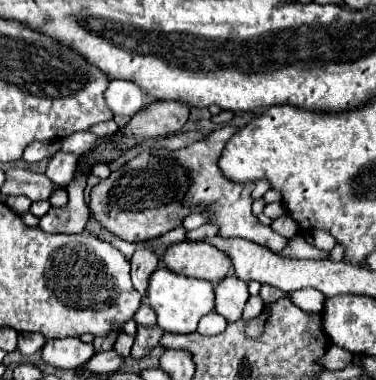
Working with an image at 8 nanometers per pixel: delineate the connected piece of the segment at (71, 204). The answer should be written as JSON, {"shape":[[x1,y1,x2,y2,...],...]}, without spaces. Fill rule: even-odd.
{"shape":[[83,176,75,178,69,184,69,202,63,208,51,206,49,212,40,219,39,226,45,232,53,234,81,234,89,220,89,210,83,200,83,188,85,188]]}

